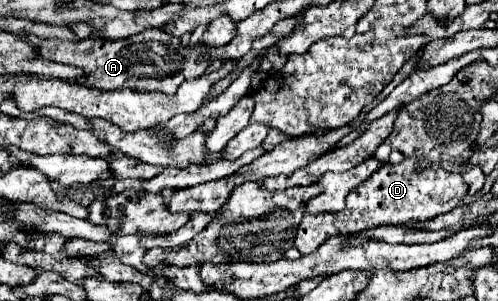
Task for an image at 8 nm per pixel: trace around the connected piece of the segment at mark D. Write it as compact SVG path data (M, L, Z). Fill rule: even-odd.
M404 159L402 163L386 163L382 165L372 177L360 183L356 189L350 191L346 199L346 209L340 213L322 213L322 215L308 215L304 213L302 223L296 233L296 249L302 255L314 253L328 237L342 233L360 233L380 225L408 225L410 221L428 221L440 213L446 213L460 205L462 197L468 193L468 185L464 183L460 173L446 173L446 171L414 171L416 159Z

